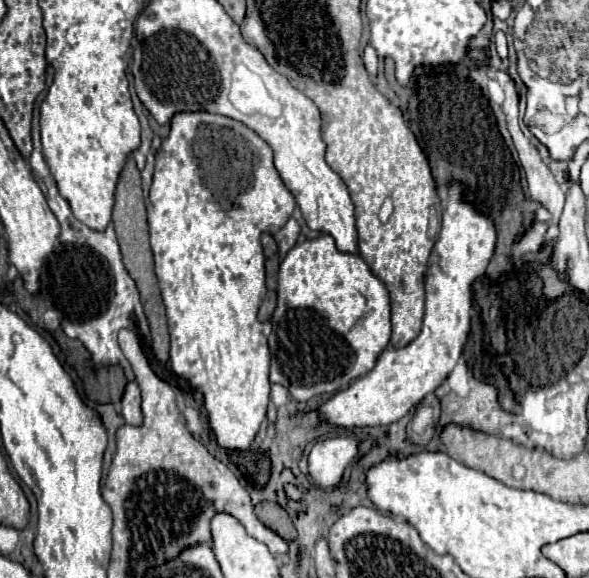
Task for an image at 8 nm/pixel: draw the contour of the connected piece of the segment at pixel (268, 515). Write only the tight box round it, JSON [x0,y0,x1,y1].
[255,501,297,543]

